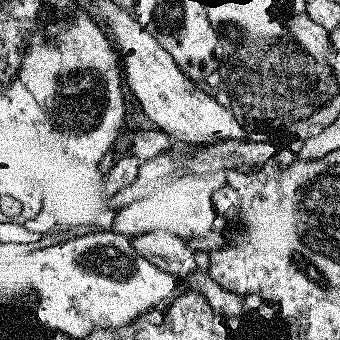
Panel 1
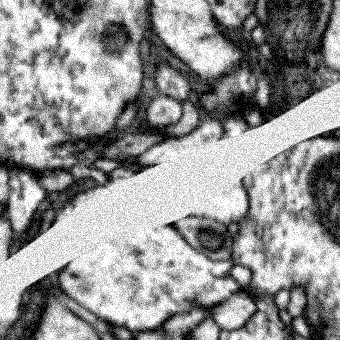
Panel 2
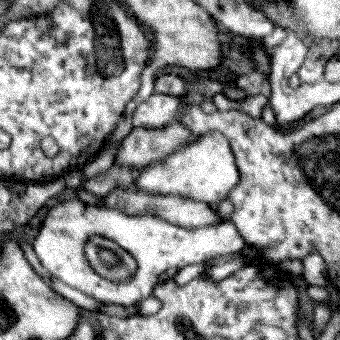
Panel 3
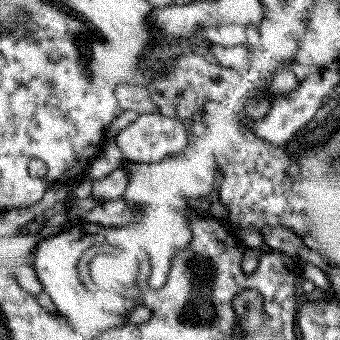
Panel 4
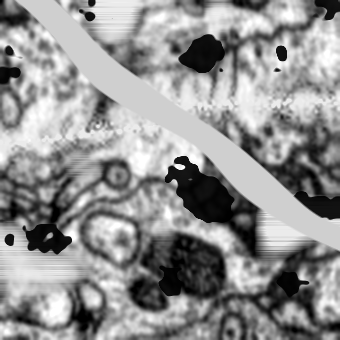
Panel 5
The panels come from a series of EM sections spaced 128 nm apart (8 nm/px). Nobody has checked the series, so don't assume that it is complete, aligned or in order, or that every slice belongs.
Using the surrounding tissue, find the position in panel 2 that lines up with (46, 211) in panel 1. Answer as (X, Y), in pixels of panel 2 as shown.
(69, 141)

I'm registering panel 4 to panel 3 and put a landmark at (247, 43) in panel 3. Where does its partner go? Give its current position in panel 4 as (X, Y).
(228, 56)

